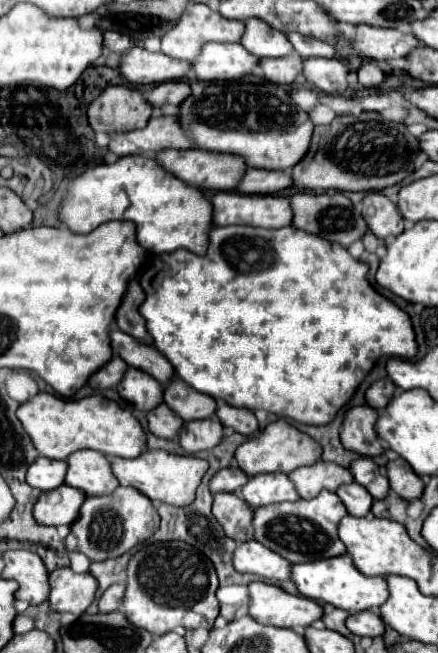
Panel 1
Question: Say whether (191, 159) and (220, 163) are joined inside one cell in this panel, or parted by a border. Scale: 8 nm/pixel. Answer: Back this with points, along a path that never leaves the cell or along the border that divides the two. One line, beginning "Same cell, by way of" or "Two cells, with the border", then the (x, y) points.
Same cell, by way of (199, 154)

